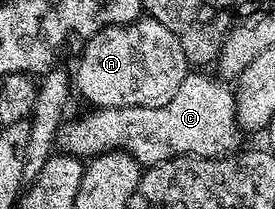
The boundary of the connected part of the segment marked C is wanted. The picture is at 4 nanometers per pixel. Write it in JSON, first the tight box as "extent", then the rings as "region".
{"extent":[59,74,242,166],"region":[[[189,74],[182,86],[178,86],[178,94],[174,94],[166,106],[93,107],[88,110],[92,112],[77,120],[69,119],[61,127],[59,147],[67,155],[81,158],[117,150],[129,152],[142,166],[161,164],[175,156],[226,156],[235,153],[241,147],[242,137],[240,123],[236,121],[236,94],[223,79],[212,76]]]}

